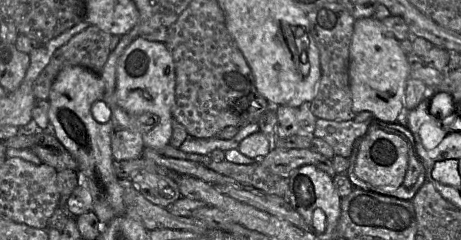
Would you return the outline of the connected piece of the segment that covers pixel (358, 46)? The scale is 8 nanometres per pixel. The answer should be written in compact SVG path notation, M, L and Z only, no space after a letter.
M360 18L354 23L349 48L349 86L352 109L357 114L368 111L382 121L400 121L404 114L403 97L409 66L399 41L386 31L381 21Z

